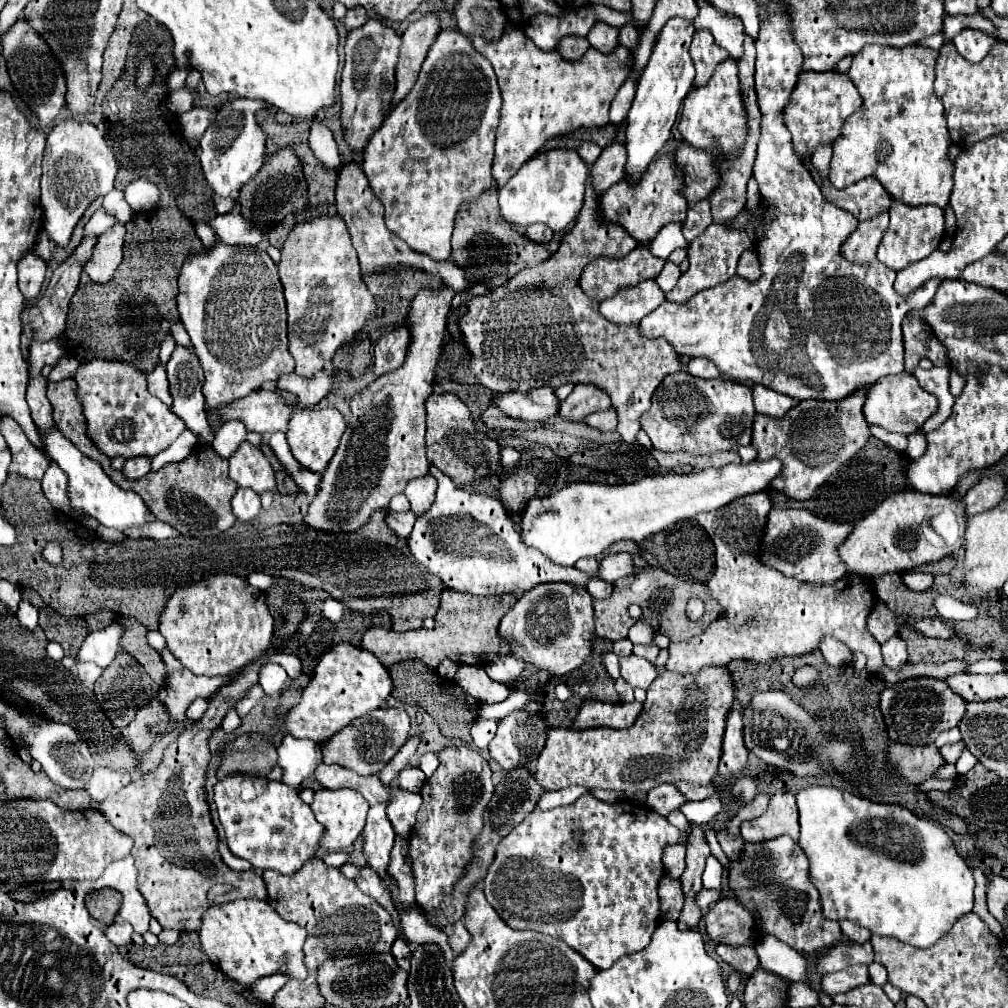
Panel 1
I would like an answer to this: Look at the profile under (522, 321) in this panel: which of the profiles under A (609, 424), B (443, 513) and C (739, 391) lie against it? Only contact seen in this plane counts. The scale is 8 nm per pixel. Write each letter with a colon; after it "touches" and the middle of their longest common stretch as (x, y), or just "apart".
A: touches (617, 416)
B: apart
C: touches (652, 395)

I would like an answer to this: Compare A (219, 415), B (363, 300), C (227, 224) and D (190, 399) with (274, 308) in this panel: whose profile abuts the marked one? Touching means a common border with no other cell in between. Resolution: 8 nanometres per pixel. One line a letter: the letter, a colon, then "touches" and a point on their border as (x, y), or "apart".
A: touches (233, 400)
B: touches (287, 318)
C: touches (236, 245)
D: touches (203, 374)

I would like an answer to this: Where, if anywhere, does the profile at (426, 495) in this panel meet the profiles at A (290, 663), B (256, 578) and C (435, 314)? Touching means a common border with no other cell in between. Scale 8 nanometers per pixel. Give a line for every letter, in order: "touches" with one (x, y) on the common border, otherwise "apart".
A: apart
B: apart
C: touches (412, 479)

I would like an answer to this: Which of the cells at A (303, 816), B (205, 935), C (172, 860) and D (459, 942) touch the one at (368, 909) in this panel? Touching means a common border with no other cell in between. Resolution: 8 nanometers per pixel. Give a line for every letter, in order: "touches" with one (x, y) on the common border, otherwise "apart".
A: touches (293, 872)
B: touches (298, 926)
C: touches (265, 887)
D: apart

